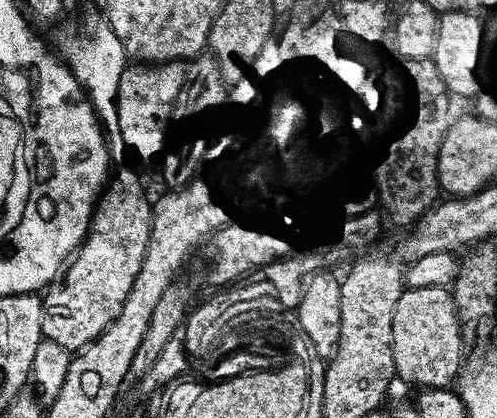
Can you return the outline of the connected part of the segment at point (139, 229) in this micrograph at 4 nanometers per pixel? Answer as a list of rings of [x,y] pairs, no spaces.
[[[119,168],[119,171],[110,175],[109,181],[102,194],[99,195],[98,202],[95,203],[95,213],[91,215],[91,226],[87,230],[87,237],[83,239],[83,245],[75,251],[70,259],[69,265],[66,267],[65,273],[61,280],[56,281],[42,295],[43,300],[43,319],[41,320],[41,328],[43,329],[44,339],[56,341],[70,352],[78,352],[90,342],[95,341],[97,336],[101,336],[101,332],[109,324],[113,324],[113,320],[121,312],[121,304],[125,304],[125,296],[129,296],[129,288],[133,288],[133,280],[137,280],[137,272],[141,272],[141,260],[145,260],[145,248],[149,248],[149,232],[151,231],[151,207],[152,199],[147,199],[147,194],[143,191],[143,186],[139,183],[139,178],[131,170],[123,170],[127,168]]]

